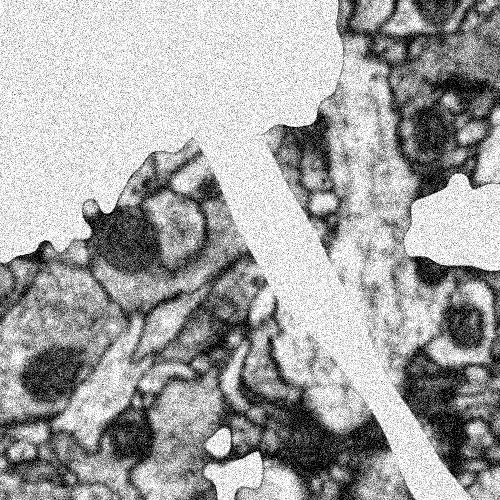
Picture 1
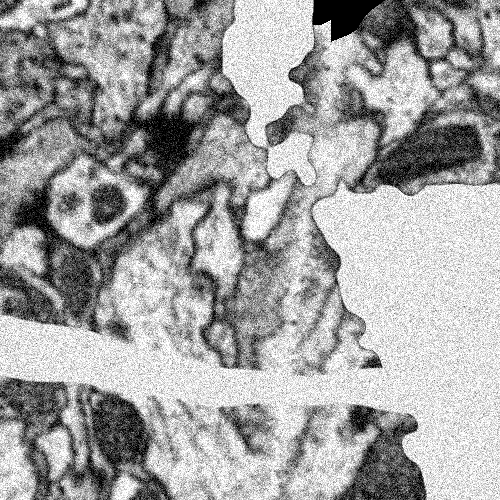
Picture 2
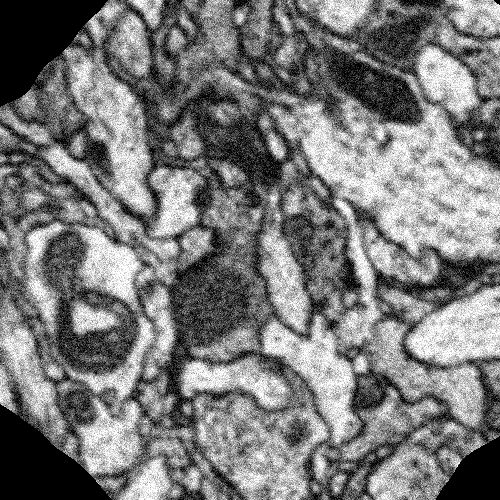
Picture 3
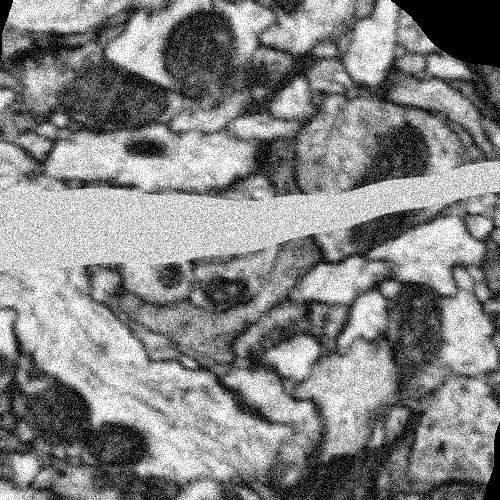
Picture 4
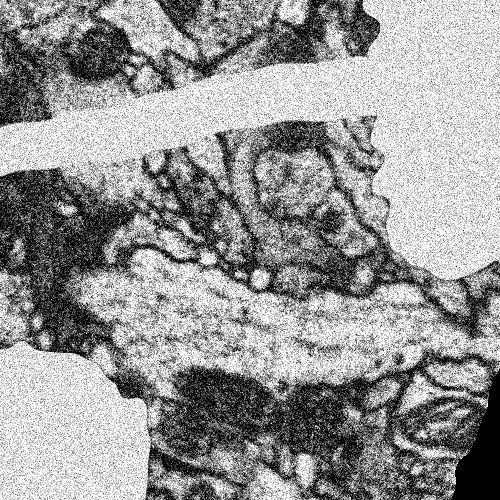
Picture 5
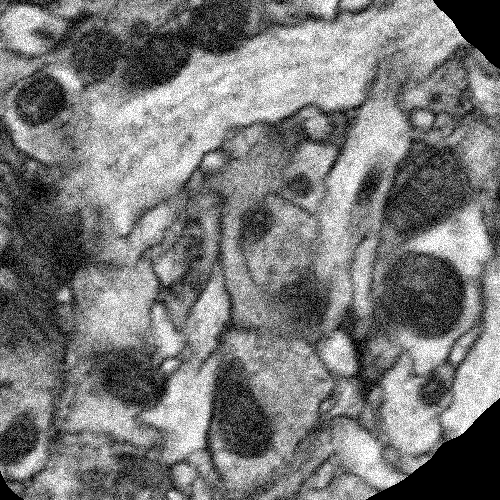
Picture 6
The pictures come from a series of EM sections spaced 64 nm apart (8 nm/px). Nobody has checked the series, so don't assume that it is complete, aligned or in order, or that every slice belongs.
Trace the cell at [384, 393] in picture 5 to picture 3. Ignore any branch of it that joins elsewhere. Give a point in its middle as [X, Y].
[177, 39]

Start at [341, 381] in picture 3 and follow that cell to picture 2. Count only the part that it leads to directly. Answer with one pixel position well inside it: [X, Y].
[400, 94]

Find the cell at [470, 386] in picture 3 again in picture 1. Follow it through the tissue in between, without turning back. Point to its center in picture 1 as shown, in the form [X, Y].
[186, 456]

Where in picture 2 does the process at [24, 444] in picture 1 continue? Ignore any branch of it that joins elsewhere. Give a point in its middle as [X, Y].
[444, 77]

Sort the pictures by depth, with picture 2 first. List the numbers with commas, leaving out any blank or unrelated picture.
2, 4, 6, 5, 1, 3

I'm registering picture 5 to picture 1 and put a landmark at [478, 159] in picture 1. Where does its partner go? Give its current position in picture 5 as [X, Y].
[277, 467]

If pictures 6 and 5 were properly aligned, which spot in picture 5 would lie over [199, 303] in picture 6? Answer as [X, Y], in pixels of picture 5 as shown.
[193, 159]

